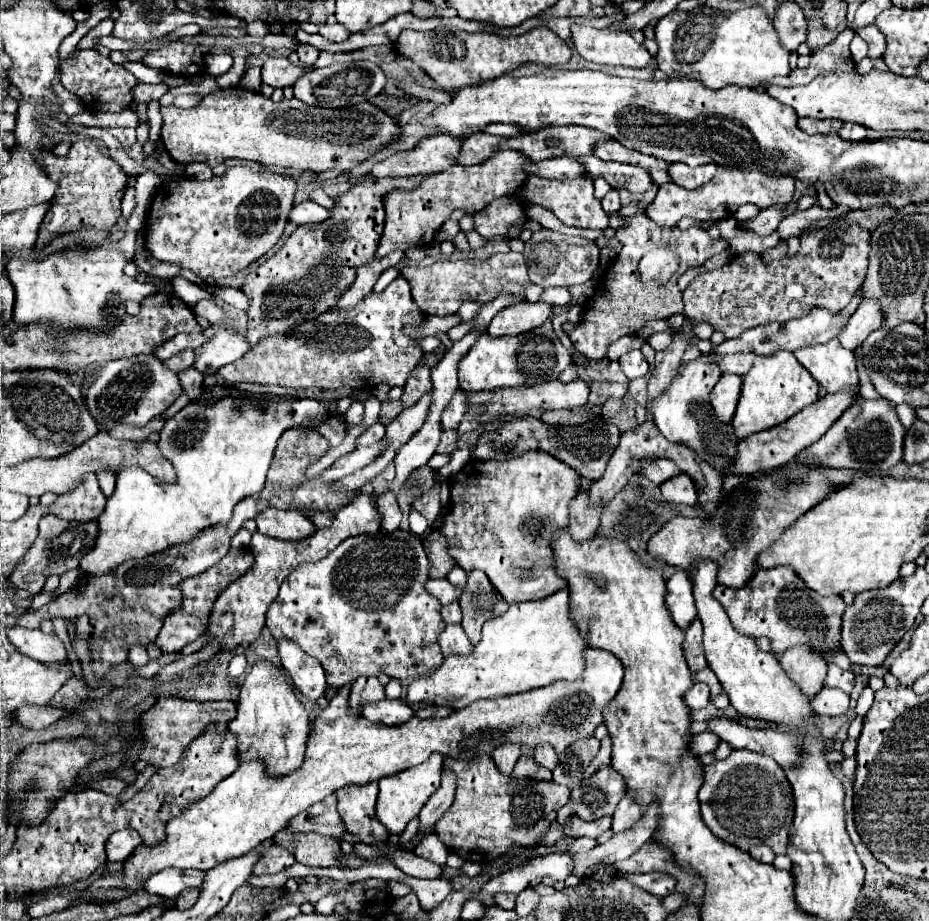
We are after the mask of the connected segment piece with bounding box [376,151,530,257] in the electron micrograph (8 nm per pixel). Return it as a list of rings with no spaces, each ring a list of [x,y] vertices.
[[[498,151],[492,155],[492,159],[472,165],[472,167],[462,167],[454,165],[454,171],[444,171],[426,177],[418,187],[406,191],[406,189],[396,189],[384,195],[384,209],[386,209],[386,225],[384,225],[384,235],[378,245],[376,257],[386,257],[388,253],[396,249],[410,249],[422,245],[424,239],[434,237],[434,233],[442,227],[442,223],[452,215],[456,209],[464,209],[468,213],[478,213],[484,209],[488,203],[492,203],[498,197],[512,195],[516,187],[520,187],[526,181],[526,173],[522,167],[528,163],[522,153],[518,155],[516,151]]]

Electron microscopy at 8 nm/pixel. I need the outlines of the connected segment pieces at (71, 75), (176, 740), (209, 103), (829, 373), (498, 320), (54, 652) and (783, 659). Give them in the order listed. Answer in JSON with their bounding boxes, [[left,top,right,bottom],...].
[[60,49,138,113],[142,697,236,767],[160,85,400,171],[794,339,858,393],[488,301,552,337],[10,627,66,665],[780,645,826,697]]

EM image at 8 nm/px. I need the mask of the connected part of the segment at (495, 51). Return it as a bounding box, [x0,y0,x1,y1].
[394,25,570,91]

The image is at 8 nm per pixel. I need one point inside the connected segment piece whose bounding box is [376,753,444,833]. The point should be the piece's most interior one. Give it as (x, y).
(401, 797)

